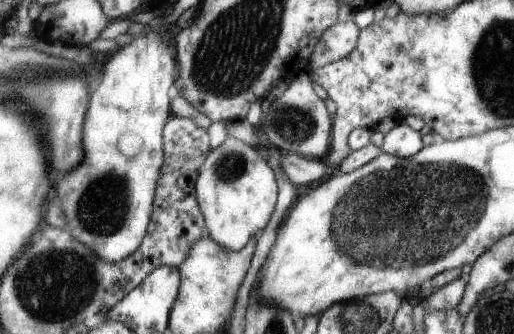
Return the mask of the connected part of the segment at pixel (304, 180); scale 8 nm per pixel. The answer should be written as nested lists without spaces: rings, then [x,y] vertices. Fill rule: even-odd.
[[[281,154],[280,166],[286,176],[297,186],[310,185],[326,175],[326,162],[312,160],[296,154]]]

